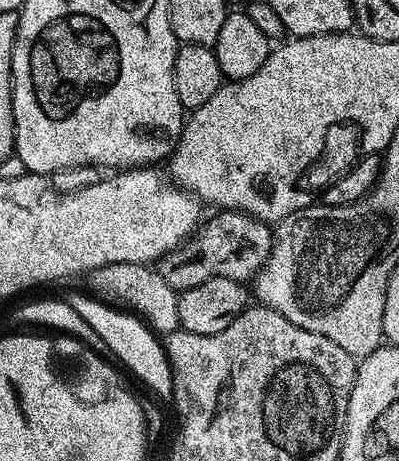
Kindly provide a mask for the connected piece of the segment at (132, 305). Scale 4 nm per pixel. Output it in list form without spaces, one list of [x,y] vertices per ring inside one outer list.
[[[118,263],[117,265],[101,265],[89,273],[91,279],[90,294],[110,307],[117,307],[138,315],[143,322],[160,337],[180,330],[177,305],[178,294],[161,277],[161,273],[154,266],[146,263]]]

